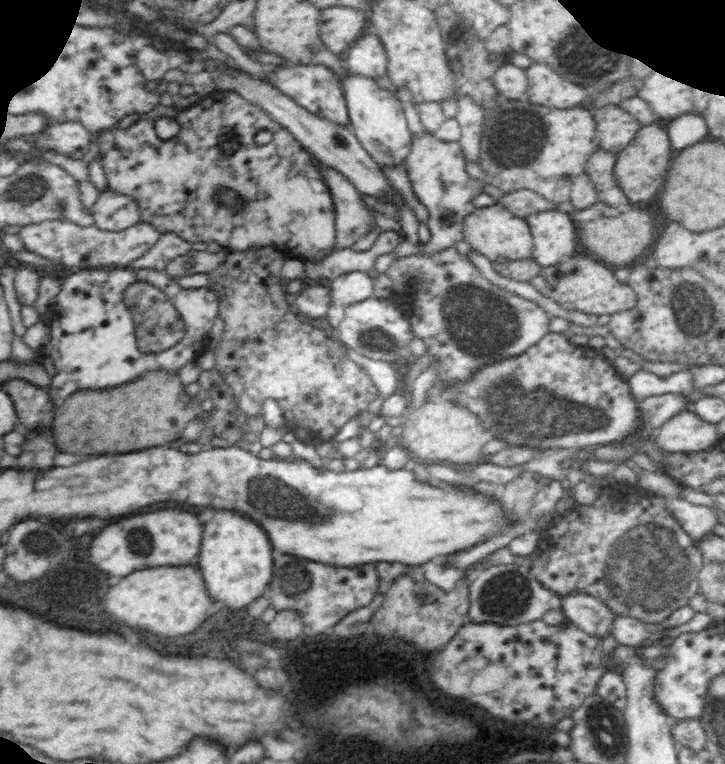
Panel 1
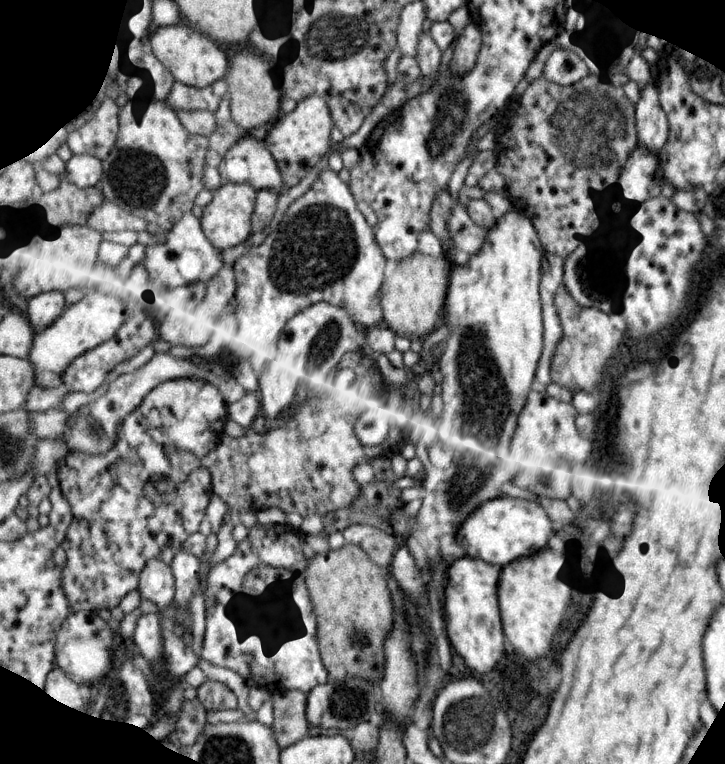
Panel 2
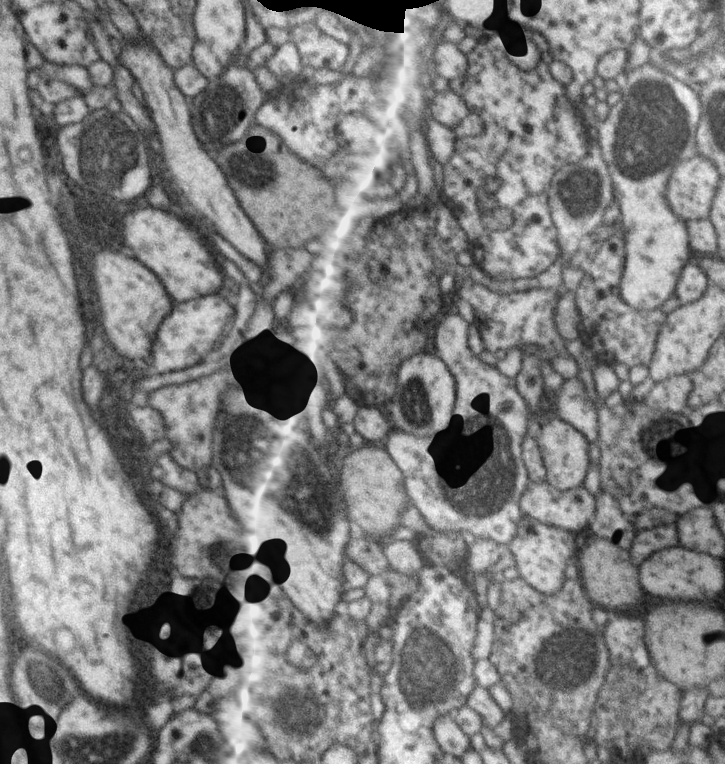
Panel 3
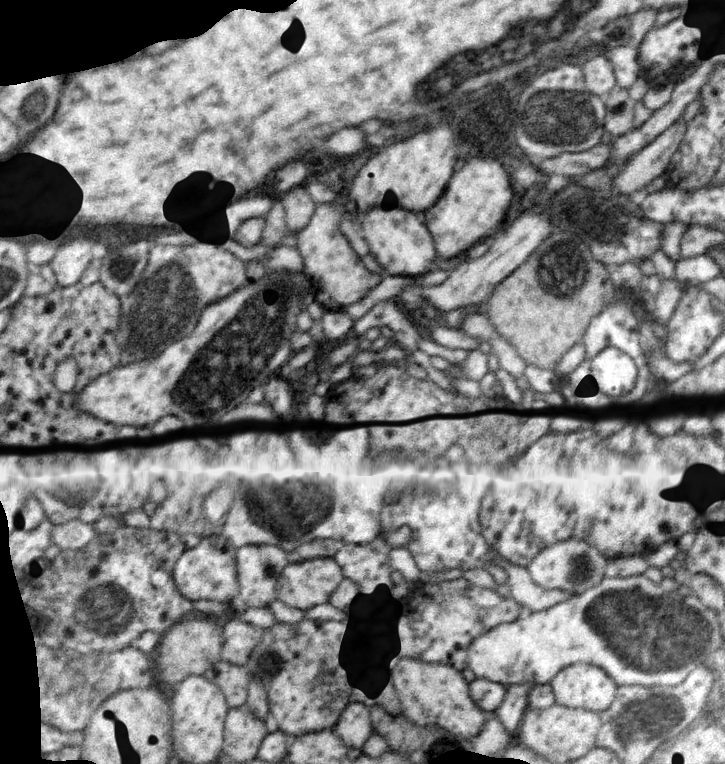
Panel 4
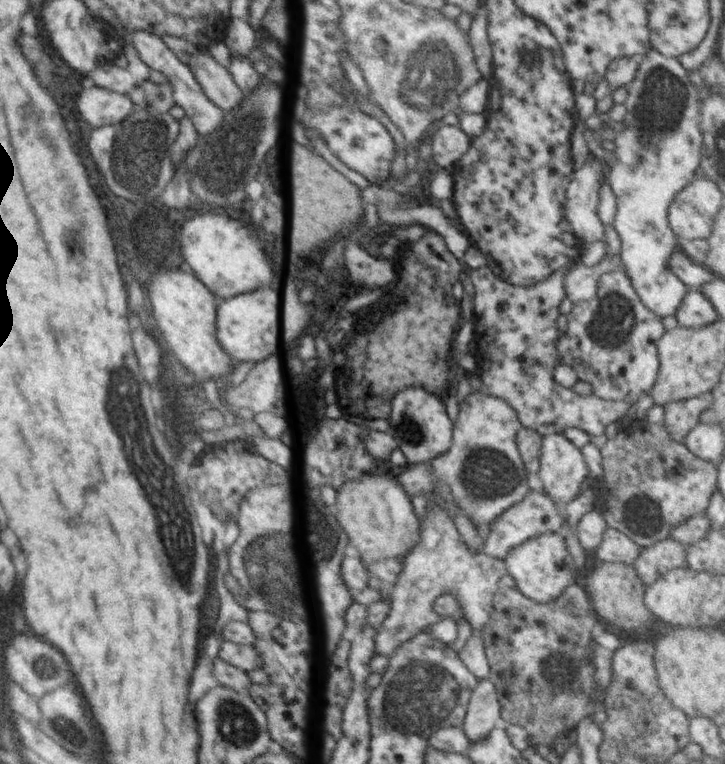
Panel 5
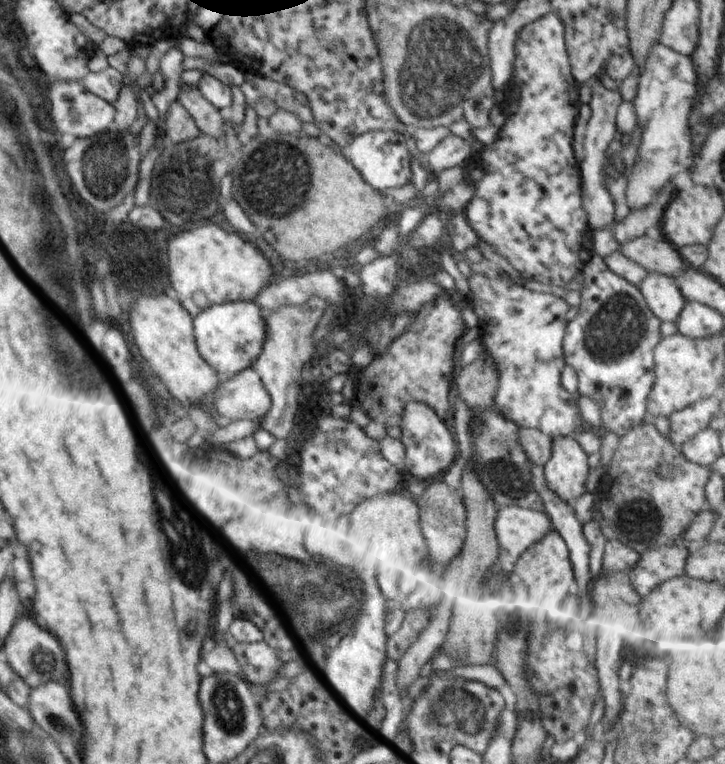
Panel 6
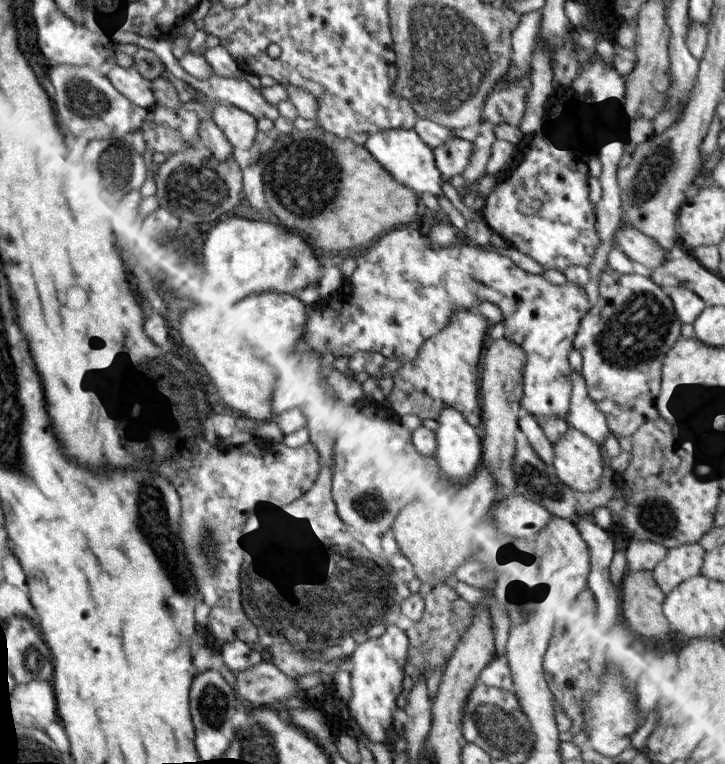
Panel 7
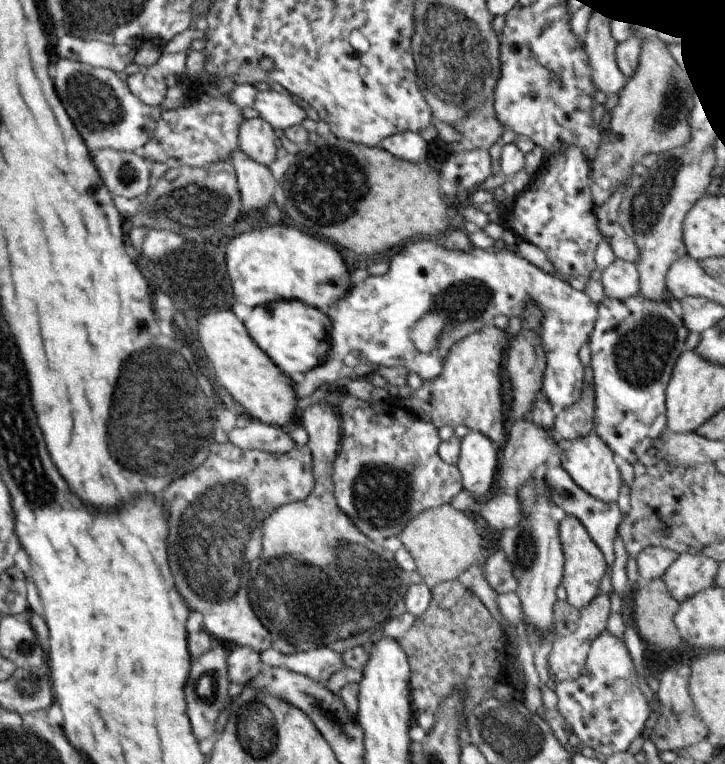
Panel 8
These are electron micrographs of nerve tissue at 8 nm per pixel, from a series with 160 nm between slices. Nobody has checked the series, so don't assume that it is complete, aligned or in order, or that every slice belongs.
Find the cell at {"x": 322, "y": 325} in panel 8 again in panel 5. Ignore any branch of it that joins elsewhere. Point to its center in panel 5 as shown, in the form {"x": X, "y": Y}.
{"x": 250, "y": 327}

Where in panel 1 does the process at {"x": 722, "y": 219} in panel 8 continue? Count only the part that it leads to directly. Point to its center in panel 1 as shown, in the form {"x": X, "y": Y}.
{"x": 287, "y": 24}

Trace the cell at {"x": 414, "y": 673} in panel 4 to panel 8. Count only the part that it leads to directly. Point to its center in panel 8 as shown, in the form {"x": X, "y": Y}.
{"x": 699, "y": 391}

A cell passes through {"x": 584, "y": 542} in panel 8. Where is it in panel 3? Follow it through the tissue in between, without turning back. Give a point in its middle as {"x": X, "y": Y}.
{"x": 542, "y": 551}

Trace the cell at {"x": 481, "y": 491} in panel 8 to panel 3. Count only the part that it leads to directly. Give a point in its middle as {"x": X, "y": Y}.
{"x": 425, "y": 398}

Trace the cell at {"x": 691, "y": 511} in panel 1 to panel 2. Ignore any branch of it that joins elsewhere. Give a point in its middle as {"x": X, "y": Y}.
{"x": 564, "y": 66}

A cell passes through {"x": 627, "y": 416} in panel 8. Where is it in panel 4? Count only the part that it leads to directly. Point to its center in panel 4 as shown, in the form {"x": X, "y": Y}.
{"x": 448, "y": 615}

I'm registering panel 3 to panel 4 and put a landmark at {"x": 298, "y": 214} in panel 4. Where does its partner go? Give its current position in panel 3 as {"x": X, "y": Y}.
{"x": 175, "y": 429}

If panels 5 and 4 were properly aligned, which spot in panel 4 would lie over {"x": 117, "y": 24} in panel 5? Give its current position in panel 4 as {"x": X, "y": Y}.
{"x": 681, "y": 85}

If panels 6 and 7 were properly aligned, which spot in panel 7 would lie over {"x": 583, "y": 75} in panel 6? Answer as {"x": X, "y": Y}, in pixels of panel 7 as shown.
{"x": 588, "y": 72}

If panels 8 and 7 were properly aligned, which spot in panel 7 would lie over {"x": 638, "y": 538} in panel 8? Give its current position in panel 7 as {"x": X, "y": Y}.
{"x": 633, "y": 534}

